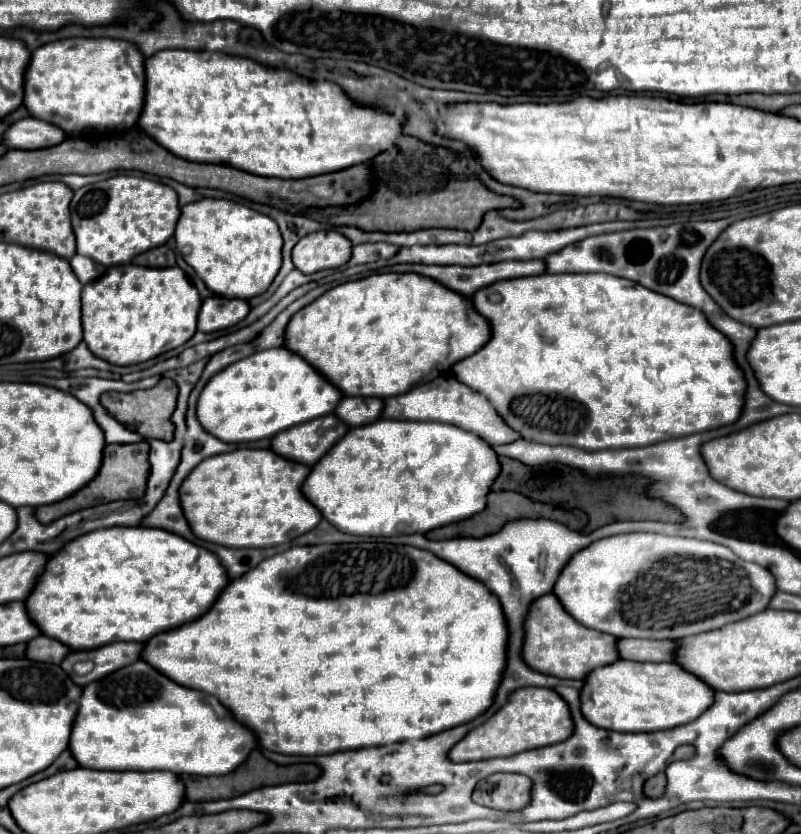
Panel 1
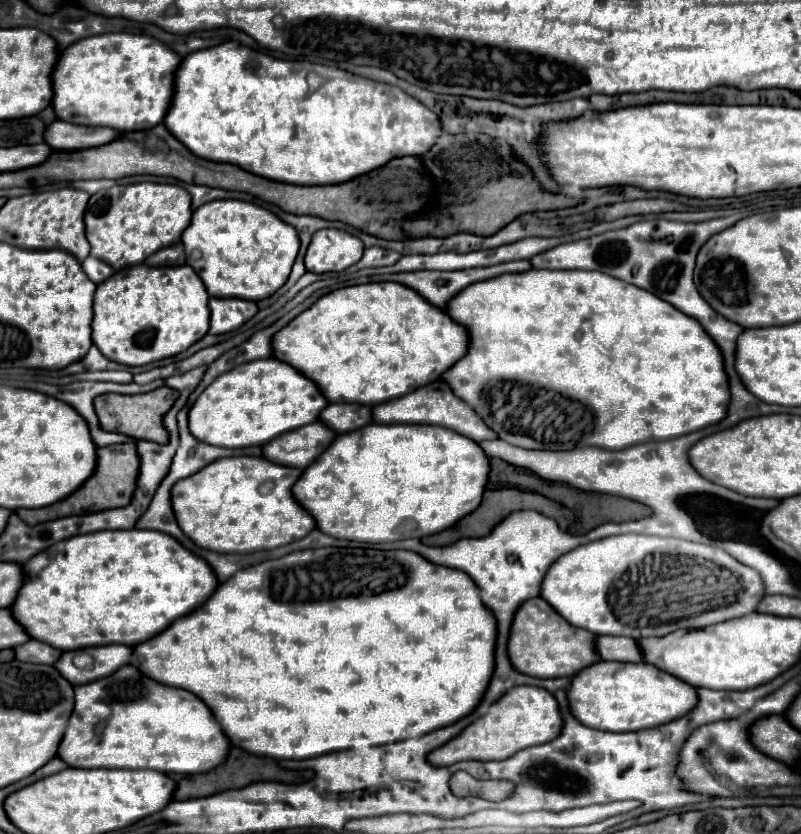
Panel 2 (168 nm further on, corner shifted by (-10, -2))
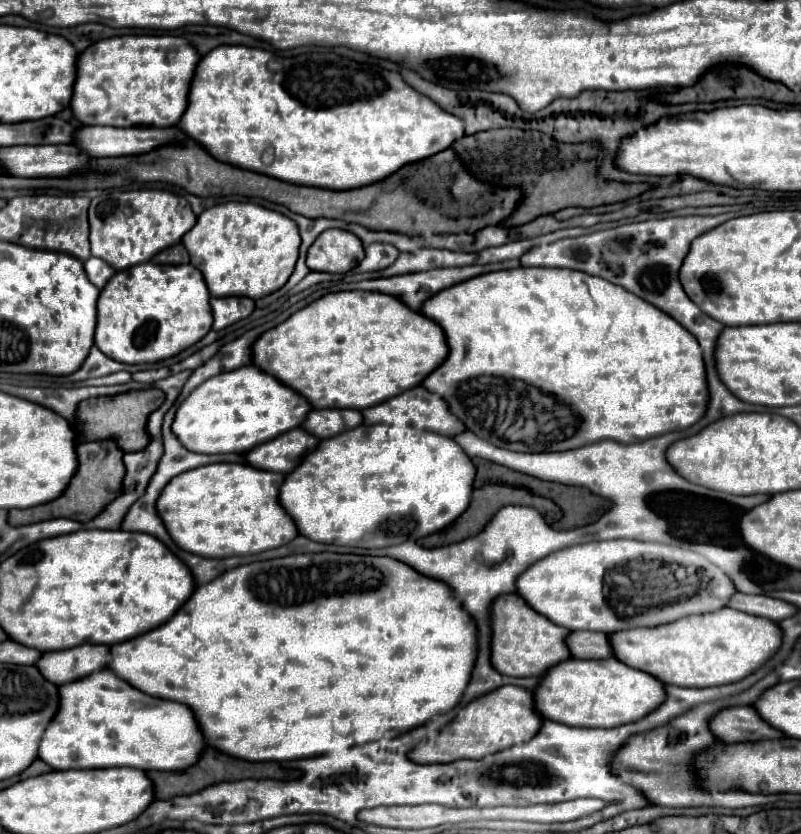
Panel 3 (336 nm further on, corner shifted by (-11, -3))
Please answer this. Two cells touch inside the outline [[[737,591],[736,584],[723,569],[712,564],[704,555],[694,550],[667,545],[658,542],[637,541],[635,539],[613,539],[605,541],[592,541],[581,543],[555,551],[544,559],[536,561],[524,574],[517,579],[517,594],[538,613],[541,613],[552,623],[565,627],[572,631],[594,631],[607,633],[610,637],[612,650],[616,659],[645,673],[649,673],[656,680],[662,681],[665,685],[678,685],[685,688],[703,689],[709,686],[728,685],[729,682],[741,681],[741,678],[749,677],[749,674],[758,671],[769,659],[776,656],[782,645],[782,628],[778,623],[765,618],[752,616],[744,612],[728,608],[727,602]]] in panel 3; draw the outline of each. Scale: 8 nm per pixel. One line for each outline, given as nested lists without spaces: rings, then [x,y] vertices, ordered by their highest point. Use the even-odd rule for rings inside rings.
[[[613,539],[581,543],[555,551],[536,561],[517,579],[517,594],[552,623],[572,631],[619,633],[634,628],[667,625],[694,615],[707,615],[728,607],[736,584],[723,569],[694,550],[658,542]]]
[[[724,607],[715,613],[694,615],[659,627],[627,629],[611,633],[609,637],[616,659],[629,667],[649,673],[665,685],[703,689],[741,681],[741,678],[761,669],[781,649],[782,633],[782,628],[774,621]]]

